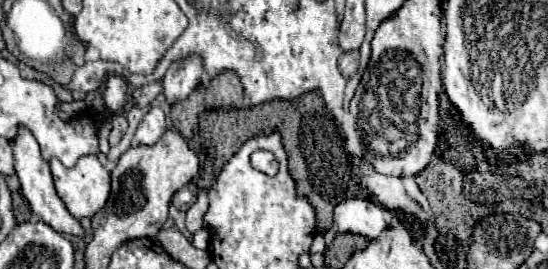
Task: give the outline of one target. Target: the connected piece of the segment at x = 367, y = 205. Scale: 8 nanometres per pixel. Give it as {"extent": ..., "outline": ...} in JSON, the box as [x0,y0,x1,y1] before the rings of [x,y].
{"extent":[334,199,396,239],"outline":[[[344,199],[334,209],[336,233],[364,235],[366,239],[378,239],[378,235],[392,223],[396,215],[368,199]]]}

